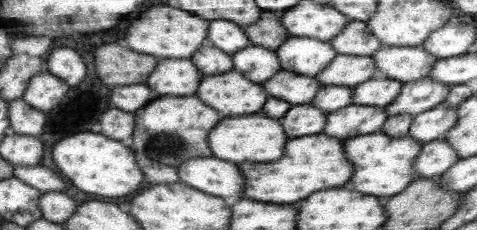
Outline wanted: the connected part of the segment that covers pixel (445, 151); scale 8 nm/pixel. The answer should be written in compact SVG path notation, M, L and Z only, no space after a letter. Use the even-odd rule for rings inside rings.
M435 140L424 143L421 154L417 157L417 178L439 178L459 160L457 150L447 140Z

